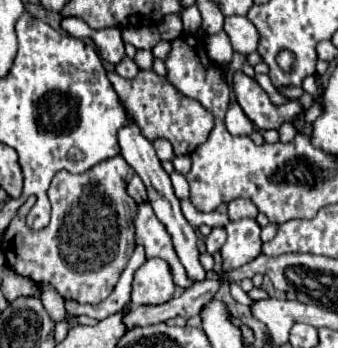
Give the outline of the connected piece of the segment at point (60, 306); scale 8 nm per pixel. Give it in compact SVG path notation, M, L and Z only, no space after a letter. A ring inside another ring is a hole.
M40 288L40 292L42 292L40 300L42 300L46 312L50 314L50 318L54 322L66 320L68 314L66 314L66 308L64 308L64 298L58 292L52 292L52 288Z

